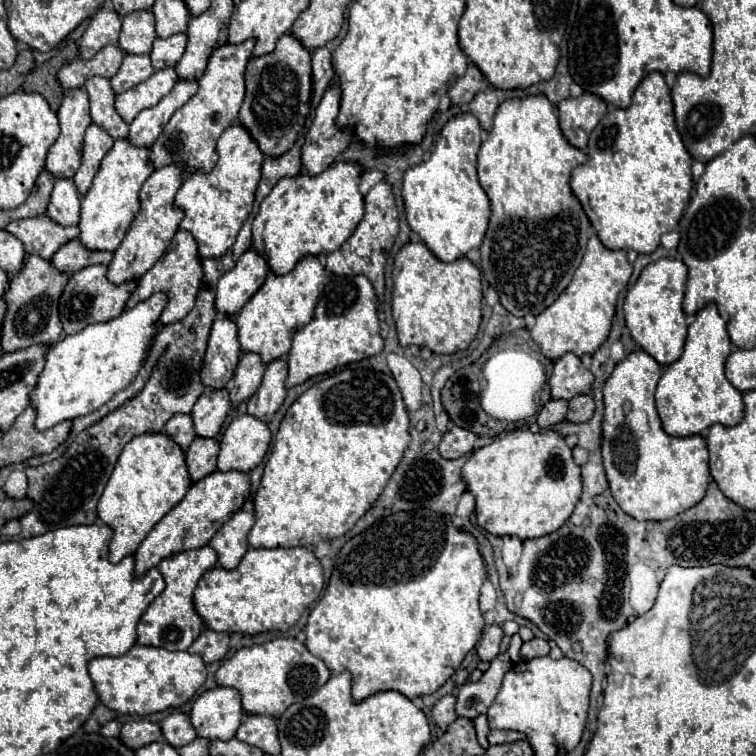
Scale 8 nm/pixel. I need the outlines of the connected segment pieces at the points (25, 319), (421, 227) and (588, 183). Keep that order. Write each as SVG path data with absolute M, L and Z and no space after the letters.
M29 255L27 263L19 271L19 275L11 279L9 289L5 293L7 313L1 331L1 345L5 353L25 349L35 343L55 343L61 337L63 327L59 323L59 299L71 275L73 273L59 271L51 261L39 255Z
M471 113L453 117L441 131L429 161L411 167L403 177L403 203L411 231L415 231L437 259L451 261L477 249L489 225L489 199L477 181L477 151L485 131Z
M649 73L633 93L629 109L609 111L589 135L589 163L575 167L571 173L571 191L579 199L585 215L591 219L601 243L607 249L633 249L635 253L653 253L659 247L663 233L669 233L679 223L693 189L691 155L685 149L673 117L669 87L661 73Z

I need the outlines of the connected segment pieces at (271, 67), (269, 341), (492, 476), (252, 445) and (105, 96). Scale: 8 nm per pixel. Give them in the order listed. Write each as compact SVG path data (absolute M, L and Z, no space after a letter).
M283 35L273 53L253 57L245 71L247 93L239 111L239 121L257 141L267 157L279 157L293 147L303 133L311 97L311 53L293 35Z
M313 255L303 257L287 275L269 273L261 289L245 303L245 307L235 317L241 353L255 351L265 365L285 357L289 353L293 333L311 321L327 279L327 271L323 269L319 257Z
M513 431L501 435L491 445L473 451L461 469L461 479L467 491L475 497L477 525L491 535L519 537L521 541L537 539L557 531L573 513L581 495L581 469L573 463L571 449L553 431Z
M239 415L231 421L225 435L221 437L221 451L217 457L219 471L251 471L255 469L267 449L271 433L267 423L251 417Z
M91 77L85 83L91 101L91 119L99 127L103 127L113 139L121 139L129 135L129 123L121 119L115 111L115 93L111 89L109 79L105 77Z

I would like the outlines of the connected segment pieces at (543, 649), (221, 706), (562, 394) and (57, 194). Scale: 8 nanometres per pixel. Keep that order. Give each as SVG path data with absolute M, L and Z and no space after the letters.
M531 639L527 643L523 643L520 649L520 657L522 660L531 660L535 657L546 656L549 653L549 643L545 639Z
M215 687L201 693L191 707L191 725L203 739L233 739L243 719L239 693L231 687Z
M565 353L555 361L553 373L549 377L551 397L571 401L575 395L587 395L593 387L593 375L583 367L581 359L573 353Z
M57 179L47 215L59 225L77 225L81 219L81 195L75 191L73 179Z

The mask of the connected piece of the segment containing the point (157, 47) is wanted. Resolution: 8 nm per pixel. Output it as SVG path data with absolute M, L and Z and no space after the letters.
M177 33L167 39L155 39L153 51L151 51L151 61L155 69L165 69L165 67L175 67L179 59L183 57L183 51L187 47L187 35Z

